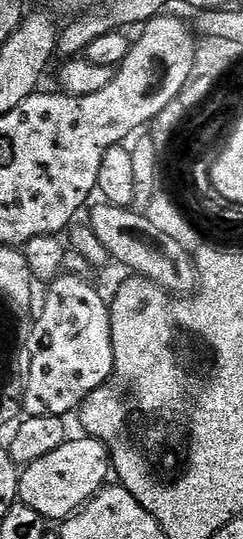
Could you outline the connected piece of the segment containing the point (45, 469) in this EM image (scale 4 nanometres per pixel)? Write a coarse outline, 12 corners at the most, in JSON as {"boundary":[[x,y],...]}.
{"boundary":[[69,439],[23,466],[18,497],[63,523],[109,477],[108,446]]}

